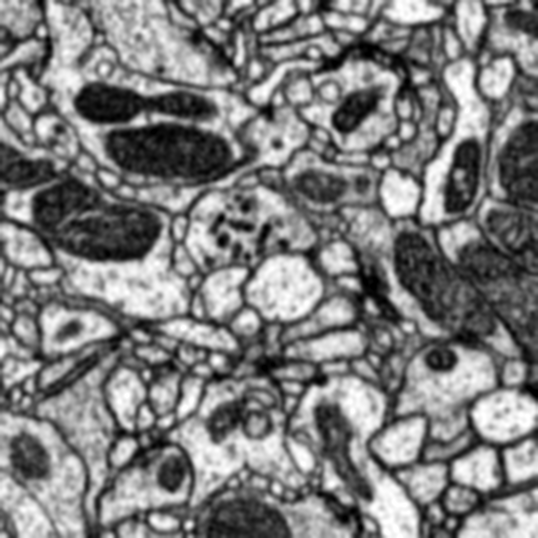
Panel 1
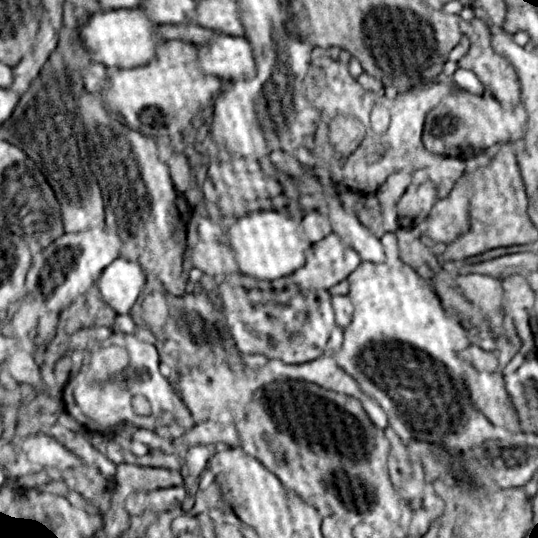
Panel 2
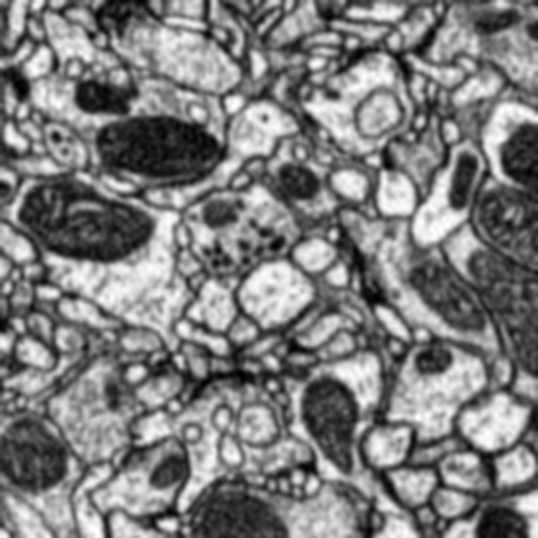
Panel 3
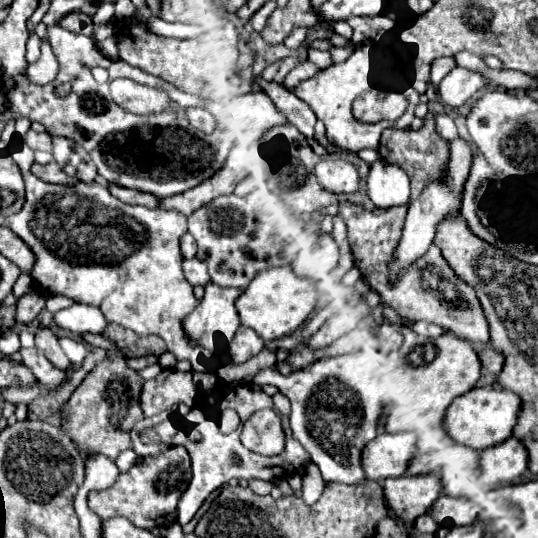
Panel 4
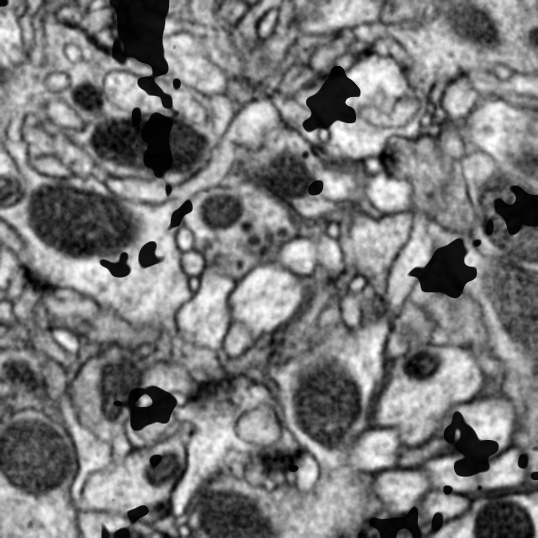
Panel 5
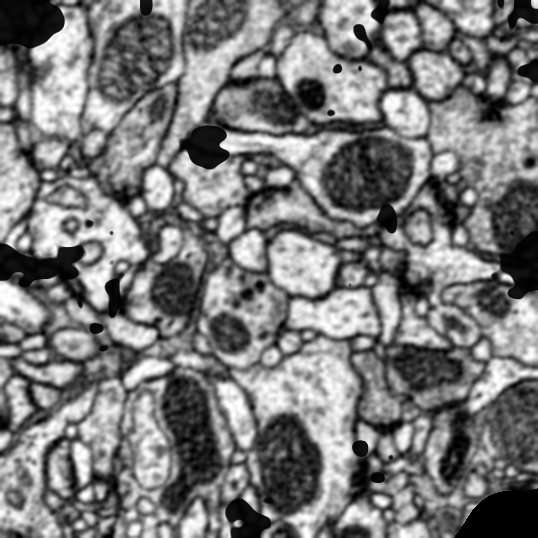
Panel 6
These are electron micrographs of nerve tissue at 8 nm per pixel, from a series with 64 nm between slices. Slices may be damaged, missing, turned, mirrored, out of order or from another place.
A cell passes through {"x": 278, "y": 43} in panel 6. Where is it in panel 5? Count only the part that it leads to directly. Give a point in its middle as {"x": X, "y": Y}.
{"x": 490, "y": 367}

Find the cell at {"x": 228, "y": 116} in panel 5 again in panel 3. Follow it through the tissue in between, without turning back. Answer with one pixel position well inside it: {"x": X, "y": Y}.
{"x": 234, "y": 102}

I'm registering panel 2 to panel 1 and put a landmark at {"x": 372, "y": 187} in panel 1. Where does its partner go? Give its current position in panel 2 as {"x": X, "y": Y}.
{"x": 141, "y": 301}

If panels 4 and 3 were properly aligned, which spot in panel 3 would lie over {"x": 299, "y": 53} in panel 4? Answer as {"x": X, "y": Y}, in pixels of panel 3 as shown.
{"x": 304, "y": 61}

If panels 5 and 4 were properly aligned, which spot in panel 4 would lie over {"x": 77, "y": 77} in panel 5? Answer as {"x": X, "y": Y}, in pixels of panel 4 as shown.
{"x": 82, "y": 85}

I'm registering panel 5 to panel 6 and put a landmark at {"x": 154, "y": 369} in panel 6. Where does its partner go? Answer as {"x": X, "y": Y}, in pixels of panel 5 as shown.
{"x": 215, "y": 127}

